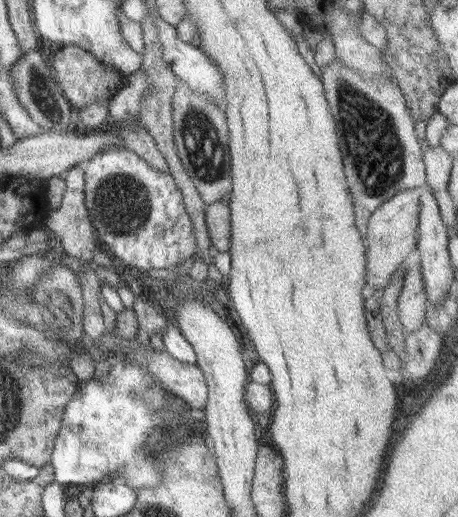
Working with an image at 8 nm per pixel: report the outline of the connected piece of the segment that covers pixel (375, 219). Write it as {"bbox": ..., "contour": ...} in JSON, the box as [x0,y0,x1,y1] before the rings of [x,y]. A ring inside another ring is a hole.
{"bbox":[366,189,421,292],"contour":[[[408,189],[397,192],[383,202],[370,216],[366,228],[367,275],[366,280],[374,292],[385,288],[388,277],[401,268],[406,256],[416,250],[417,230],[421,200],[417,190]]]}

